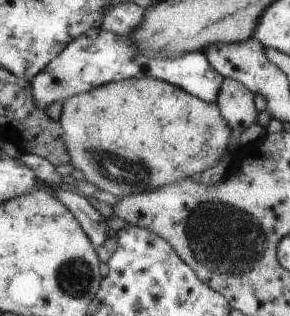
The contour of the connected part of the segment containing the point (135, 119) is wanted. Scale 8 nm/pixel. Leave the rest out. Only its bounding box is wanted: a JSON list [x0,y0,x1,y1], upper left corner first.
[60,78,232,198]

